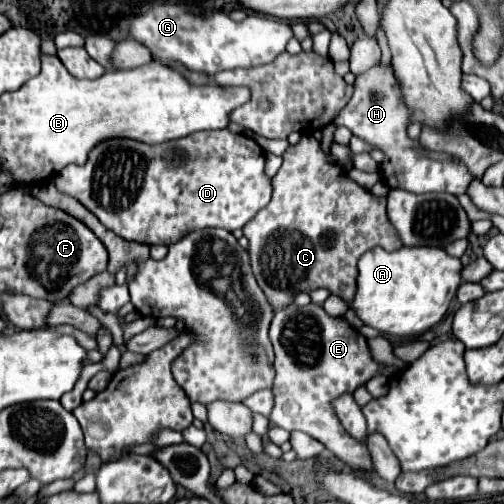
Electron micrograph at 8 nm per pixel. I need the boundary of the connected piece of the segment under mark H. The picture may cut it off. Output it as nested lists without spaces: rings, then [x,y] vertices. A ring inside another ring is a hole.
[[[377,63],[369,71],[357,75],[355,79],[355,91],[349,103],[339,111],[333,125],[347,127],[355,137],[367,141],[369,145],[375,145],[379,151],[385,153],[383,171],[383,183],[389,185],[389,189],[405,189],[411,193],[449,193],[449,195],[465,195],[469,183],[473,181],[473,175],[469,173],[467,165],[453,157],[449,161],[437,161],[431,159],[427,153],[419,153],[423,145],[419,139],[411,139],[407,135],[407,127],[411,123],[411,109],[407,107],[399,81],[391,69],[391,65],[383,67],[383,63]]]

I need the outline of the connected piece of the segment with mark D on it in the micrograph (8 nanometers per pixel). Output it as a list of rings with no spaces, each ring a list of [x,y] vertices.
[[[229,129],[201,131],[161,145],[149,145],[125,137],[105,139],[91,149],[87,163],[67,165],[57,175],[57,189],[79,199],[119,237],[145,245],[171,245],[197,227],[223,227],[227,231],[241,229],[271,201],[273,191],[271,179],[265,175],[265,151],[257,141]]]

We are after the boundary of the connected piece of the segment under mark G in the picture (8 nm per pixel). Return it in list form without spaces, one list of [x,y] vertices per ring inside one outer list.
[[[163,3],[143,11],[143,15],[129,21],[129,35],[151,51],[153,61],[181,63],[189,71],[207,73],[209,77],[225,69],[269,63],[285,51],[287,41],[293,37],[287,21],[265,15],[249,15],[243,21],[233,21],[223,11],[203,11],[199,5],[179,3]]]

